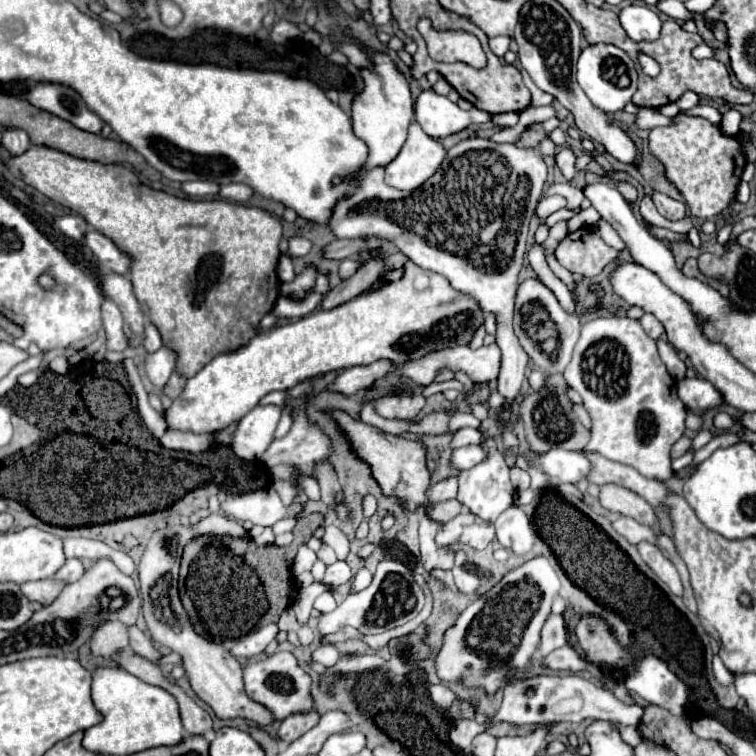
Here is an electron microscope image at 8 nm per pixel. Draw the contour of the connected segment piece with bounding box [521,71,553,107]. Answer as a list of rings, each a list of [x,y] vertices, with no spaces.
[[[521,71],[521,75],[523,75],[523,81],[525,81],[527,89],[531,91],[531,105],[533,105],[533,107],[543,107],[543,105],[551,105],[551,103],[553,103],[553,97],[551,97],[549,93],[541,91],[541,89],[531,81],[531,77],[529,77],[525,71]]]

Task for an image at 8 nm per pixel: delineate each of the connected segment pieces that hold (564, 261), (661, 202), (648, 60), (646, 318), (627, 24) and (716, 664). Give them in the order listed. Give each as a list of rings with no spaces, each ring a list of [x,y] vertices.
[[[589,227],[569,233],[555,249],[555,259],[567,271],[579,273],[583,277],[597,277],[617,257],[619,257],[619,251],[609,247]]]
[[[659,191],[653,193],[653,203],[657,205],[657,211],[659,211],[661,215],[665,215],[669,221],[681,221],[681,219],[687,215],[685,203],[675,201],[675,199],[659,193]]]
[[[639,53],[639,65],[641,65],[641,69],[643,69],[645,75],[655,77],[655,75],[659,73],[659,65],[657,65],[657,61],[655,61],[653,57],[645,55],[645,53]]]
[[[645,313],[645,315],[641,317],[641,325],[643,325],[645,333],[647,333],[651,339],[659,339],[659,337],[665,333],[663,325],[661,325],[661,323],[655,319],[655,315],[651,315],[651,313]]]
[[[631,3],[623,7],[619,13],[619,21],[629,39],[635,43],[655,41],[661,31],[661,21],[657,13],[643,3]]]
[[[719,655],[713,657],[713,675],[715,675],[715,681],[719,685],[731,685],[733,679],[735,679],[735,675],[723,665],[723,661],[721,661]]]

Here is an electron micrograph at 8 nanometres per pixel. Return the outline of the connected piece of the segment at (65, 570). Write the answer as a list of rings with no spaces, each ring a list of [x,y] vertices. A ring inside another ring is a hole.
[[[67,559],[67,563],[59,569],[59,575],[57,575],[57,577],[73,583],[73,581],[77,581],[83,573],[85,573],[85,565],[81,563],[81,559]]]

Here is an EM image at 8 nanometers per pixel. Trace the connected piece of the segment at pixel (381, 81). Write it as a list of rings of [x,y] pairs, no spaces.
[[[361,45],[361,51],[373,63],[373,67],[361,67],[359,75],[365,87],[355,95],[351,107],[353,119],[353,133],[363,139],[369,147],[369,157],[365,163],[365,171],[375,165],[387,165],[393,161],[407,139],[407,127],[413,121],[413,99],[409,89],[409,79],[397,67],[397,63],[383,51],[375,51],[367,45]]]

